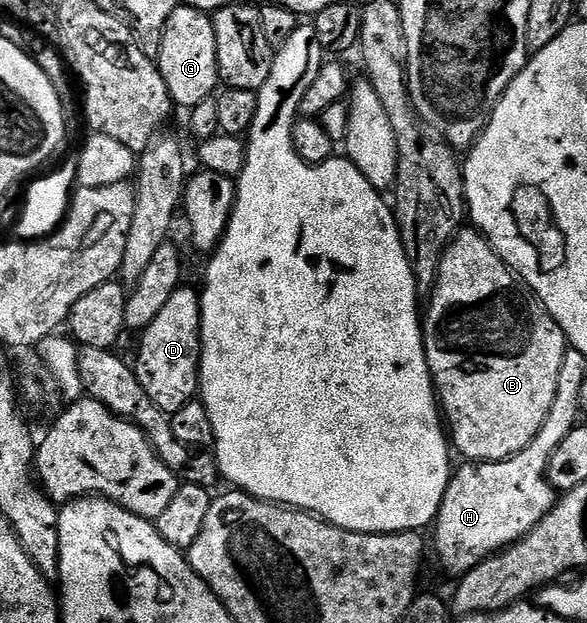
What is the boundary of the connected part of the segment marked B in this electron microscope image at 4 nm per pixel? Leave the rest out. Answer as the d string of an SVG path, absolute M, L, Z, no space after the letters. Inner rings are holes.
M474 228L460 229L459 233L452 238L447 251L443 253L439 275L435 277L435 284L429 297L431 297L431 303L428 306L426 303L425 313L421 318L423 347L427 353L427 363L431 369L431 381L435 384L437 401L445 415L449 438L454 449L456 451L459 449L464 454L464 459L473 462L502 462L505 458L521 453L531 443L533 436L537 436L537 432L543 427L551 411L553 396L557 392L557 376L561 376L561 360L565 360L565 352L569 348L566 336L561 332L559 325L547 315L547 311L540 306L538 298L530 290L521 288L515 273L499 259L495 249L487 243L487 239Z

